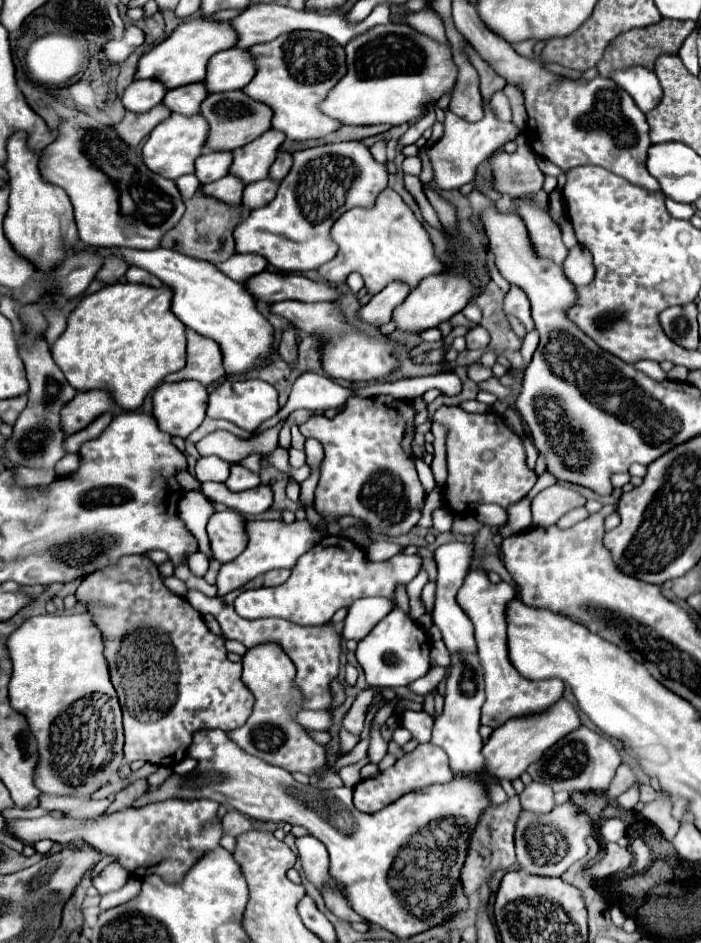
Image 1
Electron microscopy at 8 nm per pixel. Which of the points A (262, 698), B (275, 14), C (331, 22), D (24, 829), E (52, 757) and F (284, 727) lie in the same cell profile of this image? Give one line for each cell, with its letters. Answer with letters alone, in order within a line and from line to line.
A F
B C
D
E

